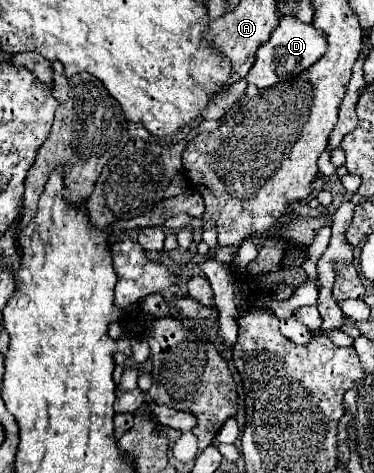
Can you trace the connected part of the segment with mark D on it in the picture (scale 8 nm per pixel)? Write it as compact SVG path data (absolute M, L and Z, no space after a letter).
M290 16L280 18L280 24L272 32L270 40L262 48L258 48L256 62L250 68L246 82L254 84L258 88L268 88L282 80L288 80L290 76L298 76L302 70L306 70L316 60L320 60L324 56L326 48L328 48L328 44L326 44L324 36L312 24L302 24L300 20L294 20Z

